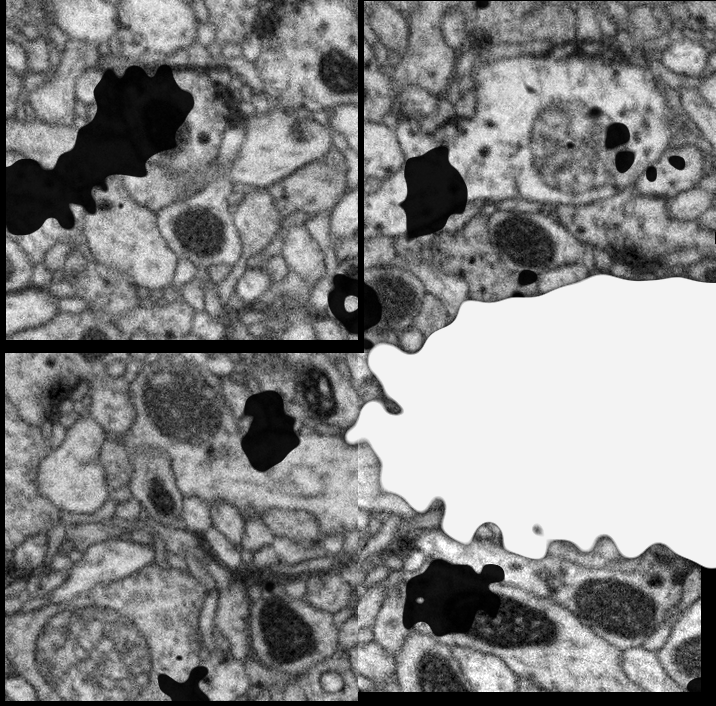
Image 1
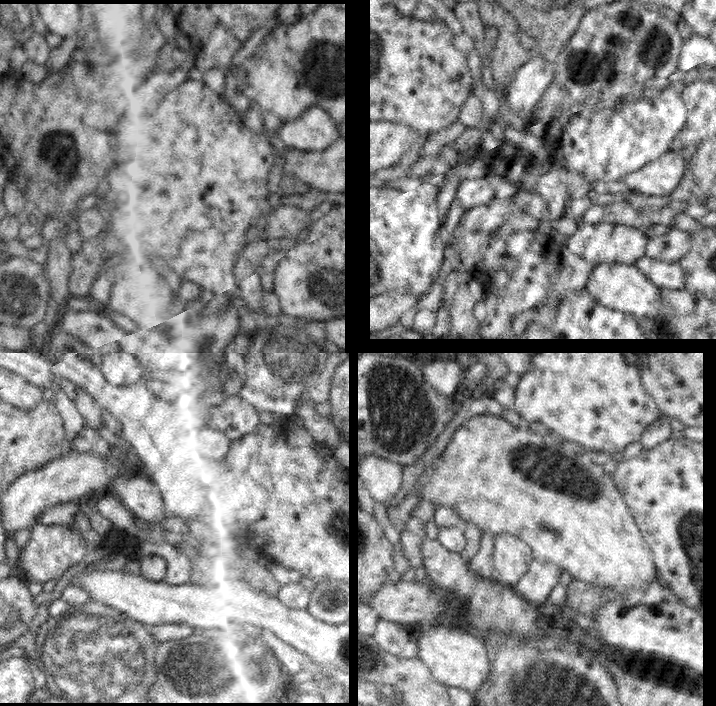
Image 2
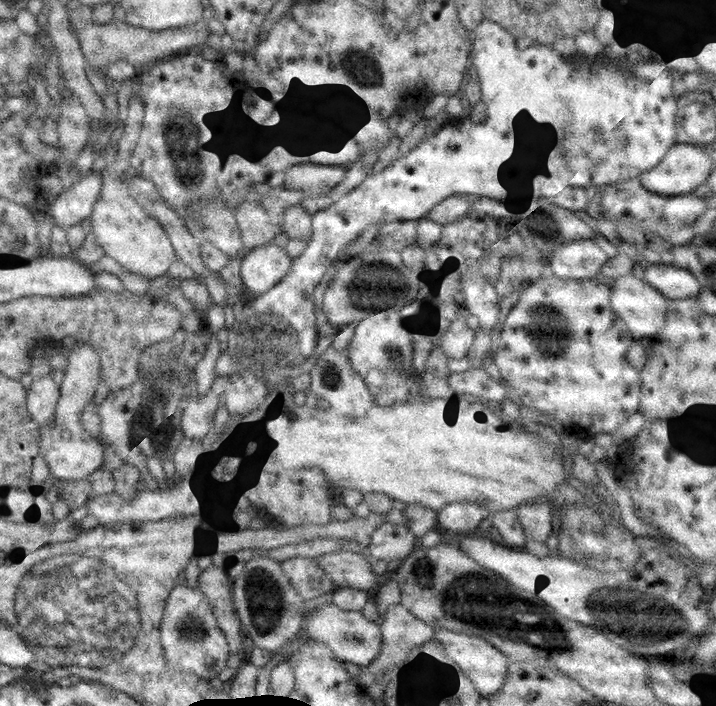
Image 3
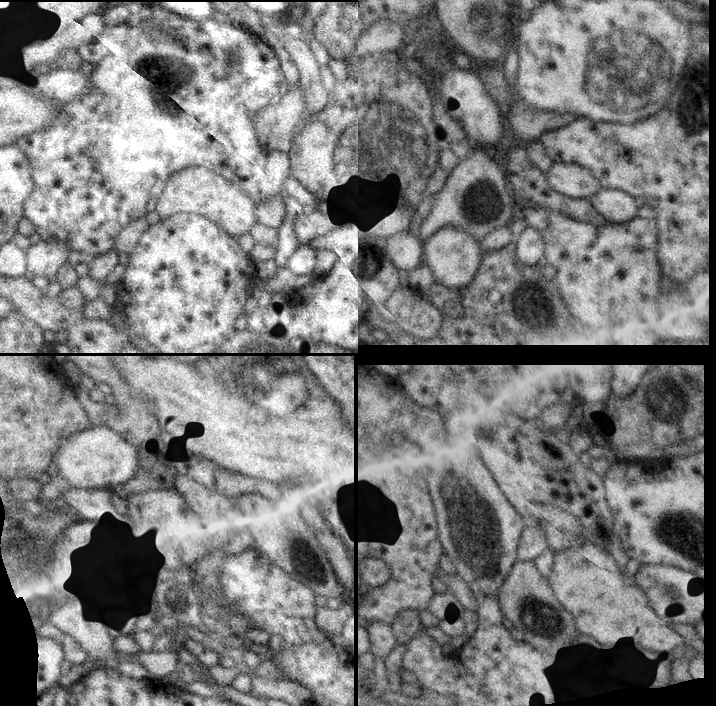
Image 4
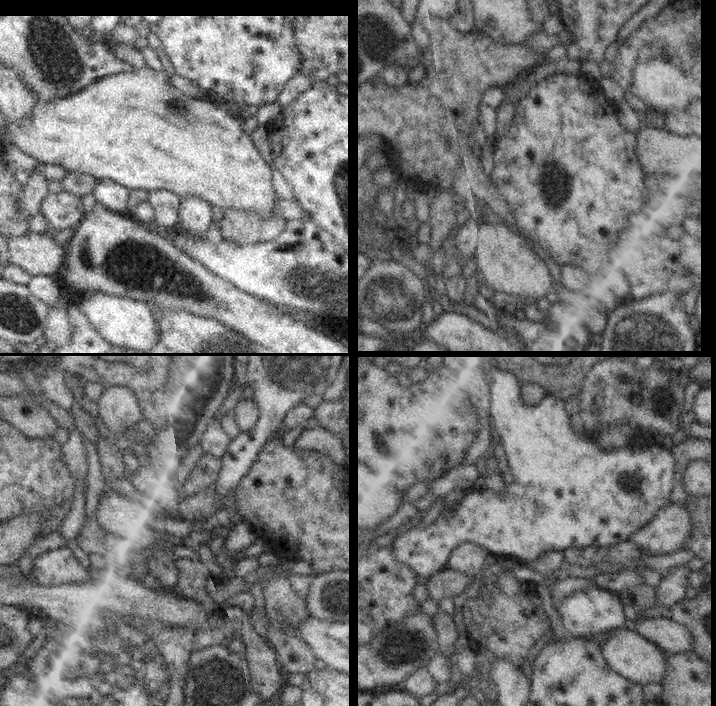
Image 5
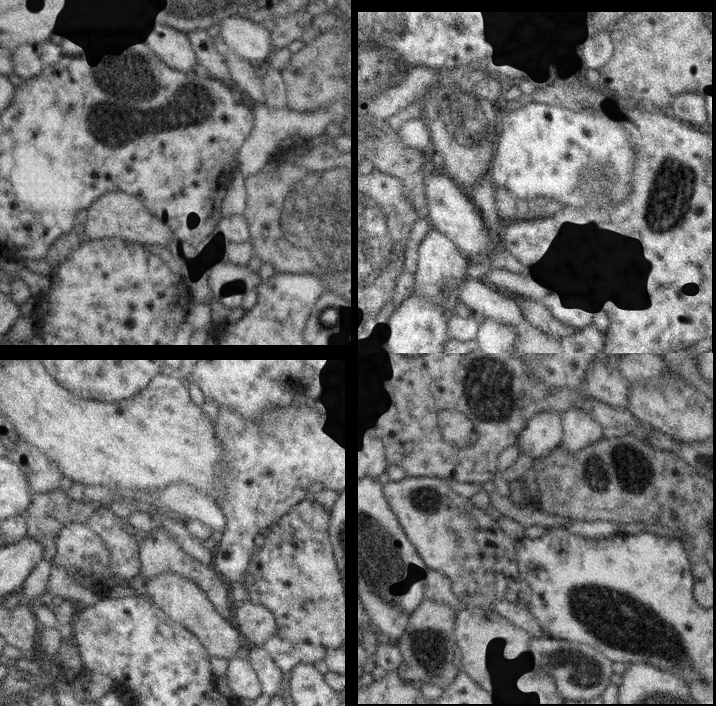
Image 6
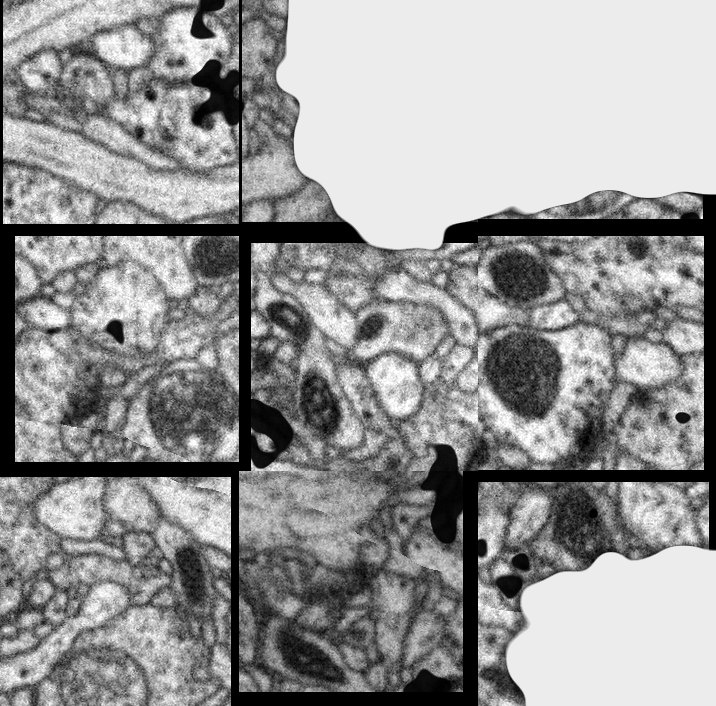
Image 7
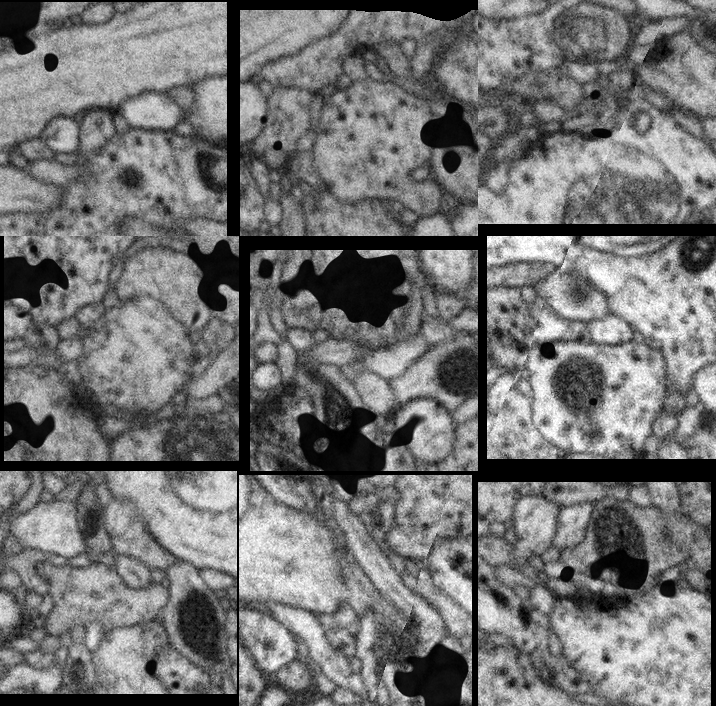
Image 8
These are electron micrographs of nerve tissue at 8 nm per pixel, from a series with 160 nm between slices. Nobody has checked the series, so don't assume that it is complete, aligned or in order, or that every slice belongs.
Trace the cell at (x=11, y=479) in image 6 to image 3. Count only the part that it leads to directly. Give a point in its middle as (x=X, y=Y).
(x=71, y=454)

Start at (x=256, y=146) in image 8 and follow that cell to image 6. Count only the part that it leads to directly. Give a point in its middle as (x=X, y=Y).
(x=288, y=30)

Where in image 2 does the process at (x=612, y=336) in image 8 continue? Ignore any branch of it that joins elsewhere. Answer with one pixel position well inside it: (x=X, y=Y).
(x=597, y=243)

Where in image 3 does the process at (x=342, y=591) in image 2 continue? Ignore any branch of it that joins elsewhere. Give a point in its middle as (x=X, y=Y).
(x=308, y=579)

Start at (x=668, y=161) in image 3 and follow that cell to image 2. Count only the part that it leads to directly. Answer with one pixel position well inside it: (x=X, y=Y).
(x=661, y=177)

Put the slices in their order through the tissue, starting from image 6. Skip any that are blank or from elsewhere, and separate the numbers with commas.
6, 4, 8, 7, 1, 3, 5, 2

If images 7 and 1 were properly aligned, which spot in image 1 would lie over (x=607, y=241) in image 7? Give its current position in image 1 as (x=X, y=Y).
(x=613, y=205)

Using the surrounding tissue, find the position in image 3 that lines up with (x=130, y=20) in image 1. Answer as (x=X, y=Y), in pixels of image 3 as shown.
(x=148, y=0)

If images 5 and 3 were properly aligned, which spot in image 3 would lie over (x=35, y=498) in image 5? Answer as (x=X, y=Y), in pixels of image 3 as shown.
(x=0, y=435)

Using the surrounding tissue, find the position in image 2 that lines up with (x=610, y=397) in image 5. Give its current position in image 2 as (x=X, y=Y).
(x=602, y=47)

